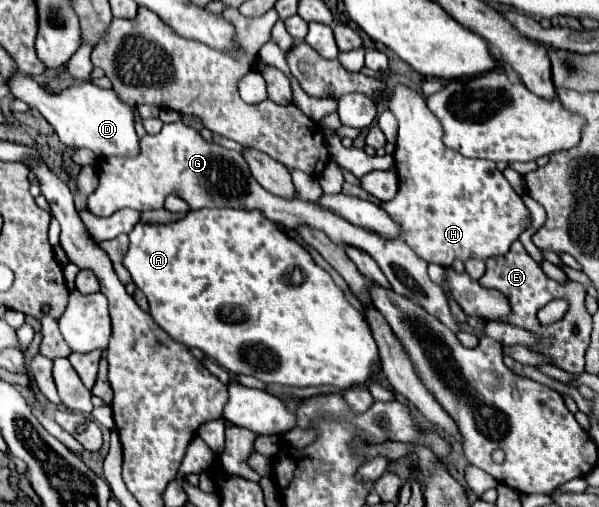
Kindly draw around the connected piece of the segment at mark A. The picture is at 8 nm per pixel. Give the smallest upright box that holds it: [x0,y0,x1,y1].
[122,209,378,389]

